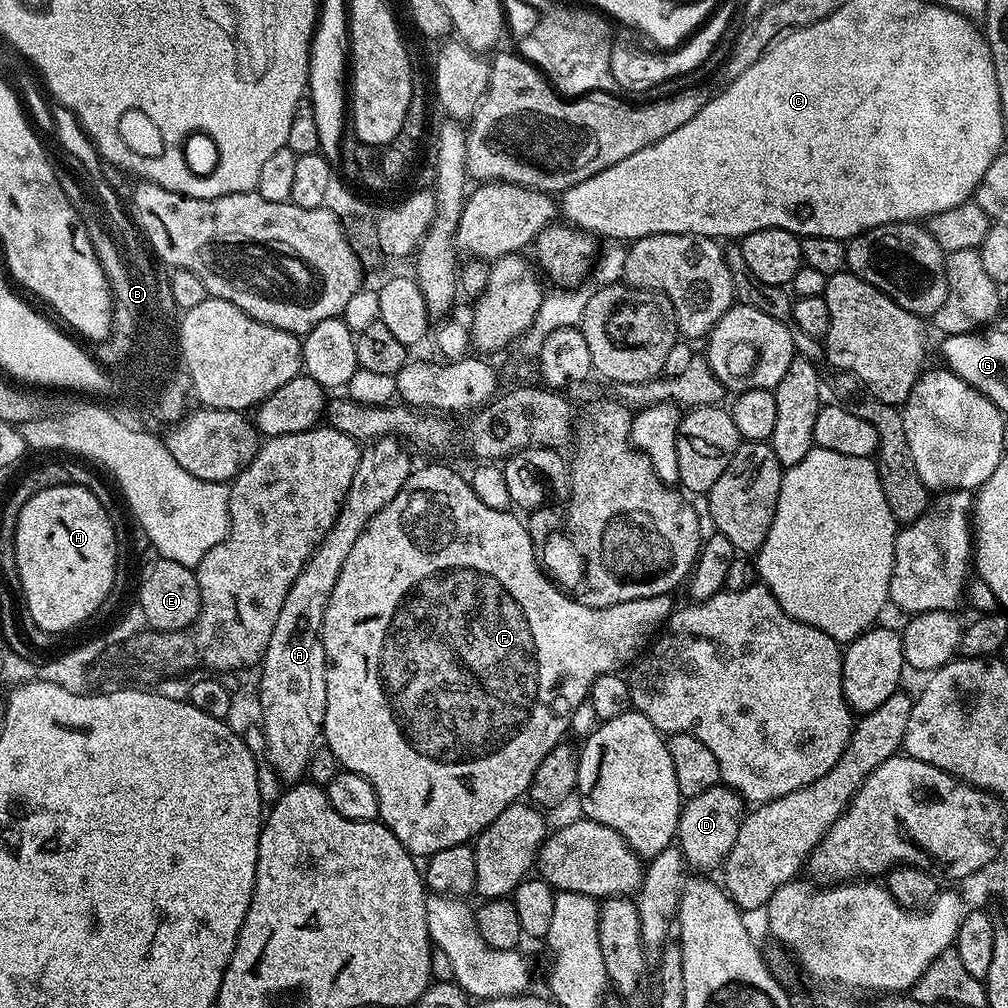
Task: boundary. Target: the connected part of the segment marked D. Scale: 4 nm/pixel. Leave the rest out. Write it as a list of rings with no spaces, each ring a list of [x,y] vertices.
[[[723,783],[714,785],[702,794],[687,797],[680,809],[680,821],[676,827],[676,840],[684,863],[689,869],[700,874],[711,873],[711,868],[719,869],[730,854],[738,838],[738,830],[746,815],[746,801],[732,788]]]

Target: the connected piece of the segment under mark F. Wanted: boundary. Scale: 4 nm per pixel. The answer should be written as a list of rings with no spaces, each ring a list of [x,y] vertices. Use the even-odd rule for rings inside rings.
[[[444,464],[417,467],[406,478],[402,490],[398,490],[394,502],[368,523],[358,542],[354,542],[354,550],[346,554],[346,562],[342,562],[338,582],[334,582],[330,602],[324,611],[320,637],[326,650],[328,669],[323,743],[333,752],[343,771],[362,774],[362,778],[374,786],[374,794],[378,794],[380,823],[386,825],[394,838],[398,838],[404,849],[416,858],[430,857],[438,850],[446,850],[446,846],[475,841],[486,826],[506,810],[506,806],[517,803],[523,797],[520,795],[531,789],[534,770],[538,770],[542,758],[569,735],[574,710],[588,699],[590,686],[594,686],[602,674],[619,673],[623,664],[631,665],[665,627],[674,611],[671,595],[638,598],[634,602],[618,602],[605,608],[580,604],[550,579],[538,559],[538,548],[530,538],[529,525],[524,525],[515,515],[520,517],[512,510],[486,506],[469,481]]]

